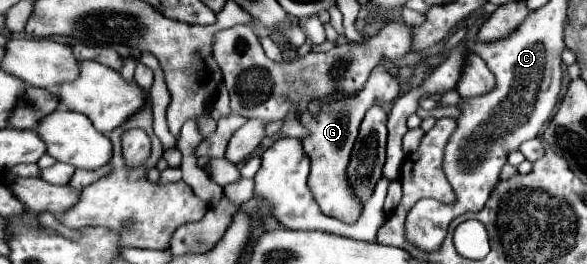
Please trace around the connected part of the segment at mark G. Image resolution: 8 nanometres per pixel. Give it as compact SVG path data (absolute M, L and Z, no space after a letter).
M376 65L370 73L370 79L366 87L352 97L340 99L340 101L328 101L322 103L322 109L318 117L314 117L310 111L298 113L302 125L310 129L310 137L302 139L304 151L310 155L312 171L310 171L310 191L320 205L324 215L332 215L344 223L356 223L356 219L362 213L362 205L354 195L350 195L350 187L346 187L346 163L350 161L352 145L358 137L358 127L366 115L366 111L376 103L392 103L400 95L400 83L398 79L384 67Z

